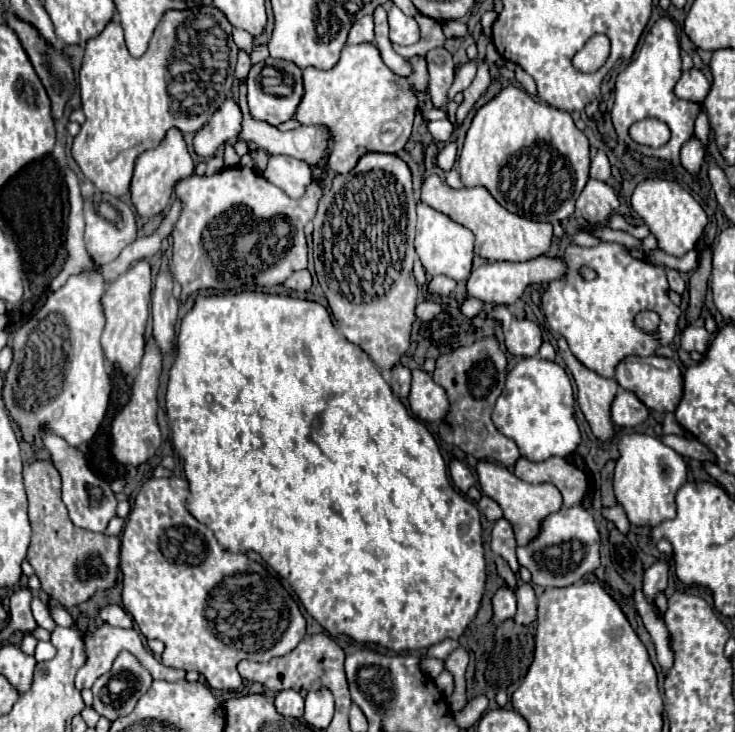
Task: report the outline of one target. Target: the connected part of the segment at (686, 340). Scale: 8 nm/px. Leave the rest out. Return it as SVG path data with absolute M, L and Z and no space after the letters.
M687 327L683 331L683 337L681 337L681 347L685 351L699 351L699 353L705 353L707 351L707 345L709 345L709 331L705 327Z

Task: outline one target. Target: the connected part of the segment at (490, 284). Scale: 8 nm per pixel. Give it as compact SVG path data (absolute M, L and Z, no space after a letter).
M541 255L541 257L525 261L525 263L487 263L487 265L481 265L481 267L471 271L471 275L467 279L467 293L475 299L481 299L483 303L511 305L517 299L521 299L523 293L531 285L565 279L565 273L567 273L567 265L565 265L563 257Z

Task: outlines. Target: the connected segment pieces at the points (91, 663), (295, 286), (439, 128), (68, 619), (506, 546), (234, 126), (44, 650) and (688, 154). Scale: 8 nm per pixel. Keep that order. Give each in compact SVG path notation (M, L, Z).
M109 623L99 625L93 631L93 647L85 647L85 665L77 671L75 687L89 689L103 673L111 669L113 659L119 651L127 649L129 653L137 655L143 649L141 633L123 627L113 627Z
M301 269L297 273L293 273L287 281L285 281L285 289L289 291L299 291L305 293L311 289L311 273L307 269Z
M439 119L439 121L431 121L429 125L431 135L435 137L435 141L449 141L451 133L453 133L453 125L449 119Z
M53 605L49 611L51 611L51 617L53 617L53 621L55 621L57 625L61 625L61 627L69 627L69 625L73 625L73 617L69 615L69 611L67 611L65 607L61 607L61 605Z
M501 517L495 521L491 532L491 551L495 555L501 555L513 571L519 571L519 563L517 563L517 557L515 557L515 549L517 549L517 543L515 543L515 533L513 533L513 527L511 523Z
M225 99L225 103L217 109L211 121L195 133L193 149L203 159L211 157L225 141L231 141L241 133L243 111L235 99Z
M39 641L35 649L35 659L37 661L49 661L55 657L55 647L51 641Z
M695 137L681 147L681 165L693 179L699 179L703 165L703 147Z

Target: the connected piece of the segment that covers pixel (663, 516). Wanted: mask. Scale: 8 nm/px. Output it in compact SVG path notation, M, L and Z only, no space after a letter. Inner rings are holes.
M625 435L619 441L619 459L615 465L613 489L617 503L623 507L627 519L635 527L653 527L677 515L675 495L687 481L687 467L683 457L667 447L661 439L649 435Z

